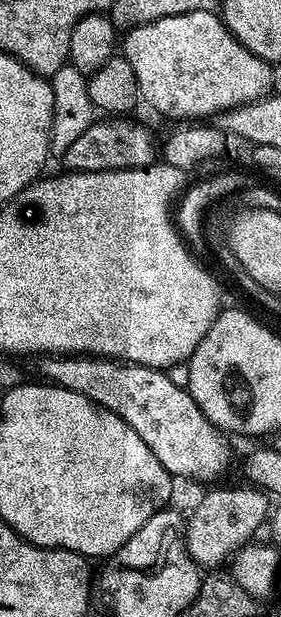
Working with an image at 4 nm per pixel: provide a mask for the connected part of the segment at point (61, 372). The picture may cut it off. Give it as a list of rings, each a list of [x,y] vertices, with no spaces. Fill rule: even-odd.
[[[53,354],[41,364],[48,381],[83,394],[100,408],[114,412],[147,446],[170,476],[185,480],[217,480],[233,464],[230,437],[216,428],[195,402],[188,387],[176,384],[168,371],[99,356]]]

